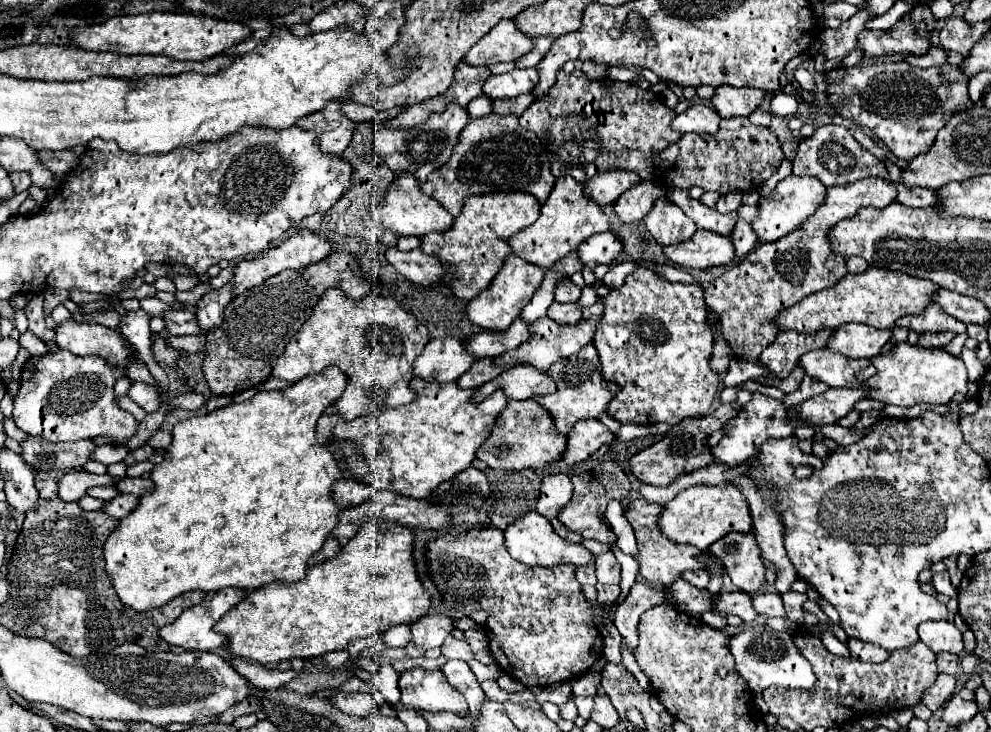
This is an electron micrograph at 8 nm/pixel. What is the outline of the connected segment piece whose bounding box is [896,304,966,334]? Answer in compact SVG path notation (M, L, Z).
M930 304L924 314L918 314L918 316L902 316L896 326L904 326L904 328L912 328L916 330L918 334L924 330L924 332L946 332L946 330L952 330L956 334L962 334L966 332L966 324L960 322L960 320L954 320L952 316L946 316L946 312L942 312L942 308L938 308L938 304Z

